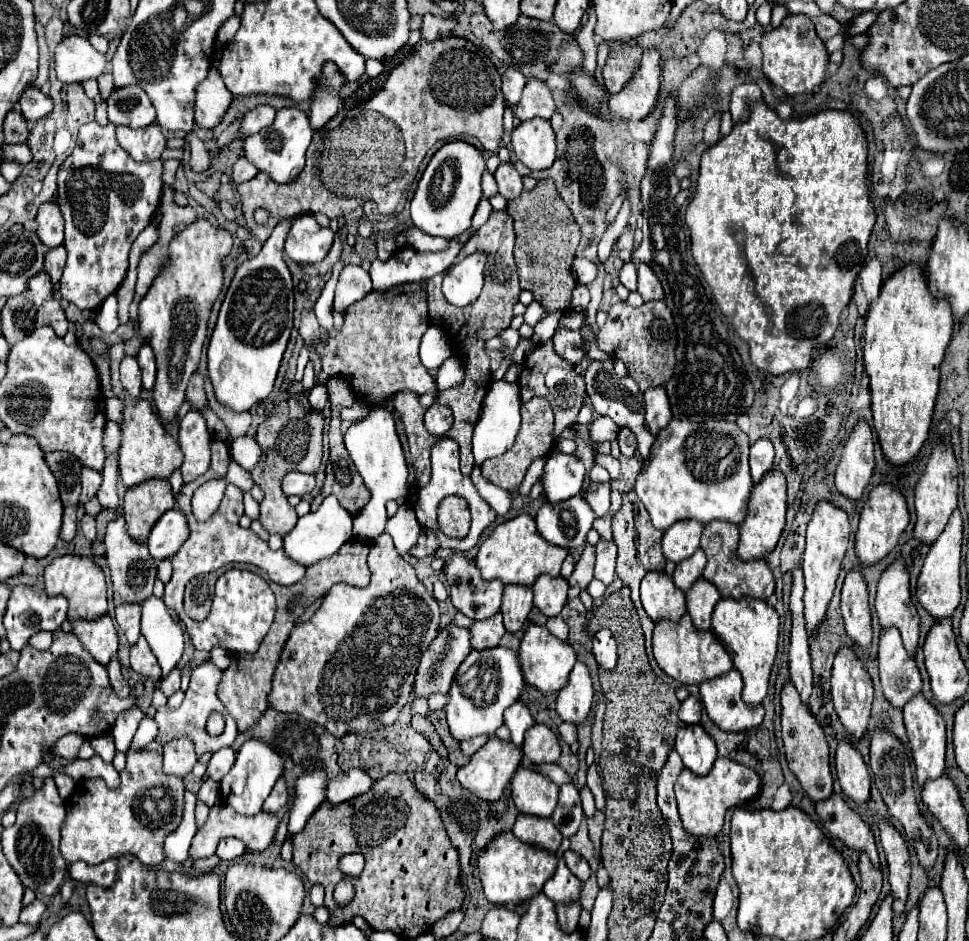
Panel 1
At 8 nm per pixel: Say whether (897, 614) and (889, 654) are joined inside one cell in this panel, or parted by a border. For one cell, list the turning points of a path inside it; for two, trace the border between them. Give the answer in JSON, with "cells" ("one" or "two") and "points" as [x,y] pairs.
{"cells":"two","points":[[881,633],[890,628],[897,628],[902,637],[904,648],[911,657],[914,657]]}

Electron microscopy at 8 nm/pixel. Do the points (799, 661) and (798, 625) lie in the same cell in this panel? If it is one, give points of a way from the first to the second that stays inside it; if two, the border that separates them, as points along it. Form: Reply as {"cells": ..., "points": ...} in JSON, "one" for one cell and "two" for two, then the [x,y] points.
{"cells":"one","points":[[798,644]]}

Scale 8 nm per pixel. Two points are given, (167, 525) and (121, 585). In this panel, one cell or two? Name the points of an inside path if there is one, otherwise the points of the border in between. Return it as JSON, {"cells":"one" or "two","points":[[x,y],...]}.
{"cells":"two","points":[[145,543],[148,547],[148,550],[150,551],[151,557],[155,561],[157,561],[157,563]]}

